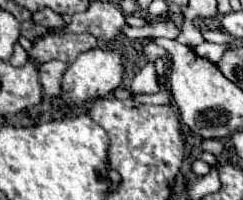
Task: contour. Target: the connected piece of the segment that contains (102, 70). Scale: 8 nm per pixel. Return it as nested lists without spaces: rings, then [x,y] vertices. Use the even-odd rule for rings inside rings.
[[[93,48],[81,52],[63,76],[63,100],[81,104],[87,98],[107,96],[123,82],[123,50]]]

